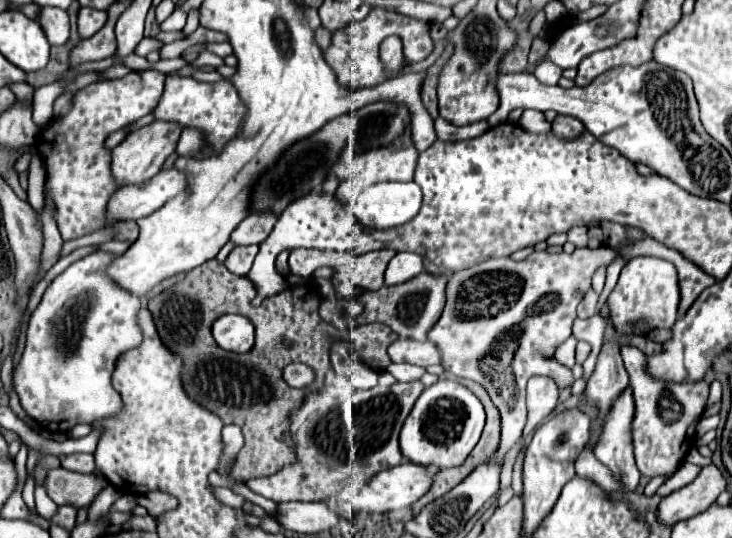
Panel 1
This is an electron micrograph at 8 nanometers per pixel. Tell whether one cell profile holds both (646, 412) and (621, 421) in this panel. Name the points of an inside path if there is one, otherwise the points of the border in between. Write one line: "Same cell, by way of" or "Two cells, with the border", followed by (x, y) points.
Two cells, with the border (630, 386), (633, 391), (636, 406), (635, 419), (633, 420), (632, 425), (632, 443), (634, 446), (635, 462), (638, 471), (642, 474), (643, 479)

